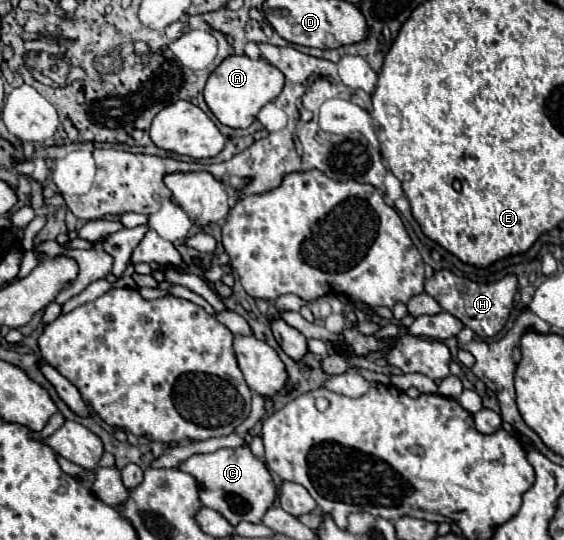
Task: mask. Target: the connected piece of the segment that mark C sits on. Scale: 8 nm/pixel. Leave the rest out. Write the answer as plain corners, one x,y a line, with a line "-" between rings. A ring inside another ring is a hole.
248,446
240,448
222,448
212,454
194,454
186,462
178,466
188,474
200,480
200,500
204,506
220,512
230,524
238,524
242,520
258,524
268,508
274,506
276,486
272,482
266,464
258,460

